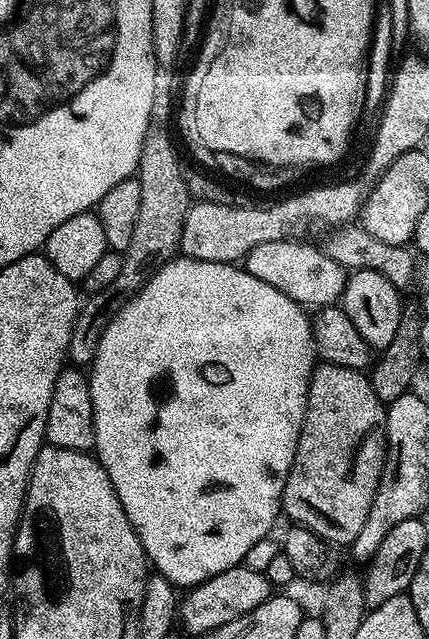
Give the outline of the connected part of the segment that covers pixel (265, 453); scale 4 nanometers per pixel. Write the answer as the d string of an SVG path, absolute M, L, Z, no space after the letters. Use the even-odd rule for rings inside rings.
M173 258L112 318L101 338L101 346L97 346L97 354L89 365L95 423L93 452L105 474L109 474L117 498L121 498L121 506L145 550L150 567L158 575L169 578L176 589L194 588L225 570L240 567L245 554L249 554L256 542L268 539L275 519L280 519L285 482L297 454L297 438L307 409L311 373L317 365L317 332L307 312L304 305L269 286L269 282L253 278L246 267Z

